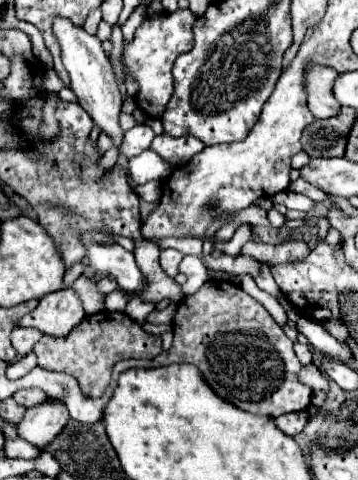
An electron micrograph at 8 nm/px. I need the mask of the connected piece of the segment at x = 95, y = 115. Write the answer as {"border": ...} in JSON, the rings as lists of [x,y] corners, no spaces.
{"border":[[[54,18],[54,36],[60,44],[60,54],[62,54],[62,64],[70,74],[70,90],[78,96],[78,104],[90,114],[94,124],[102,128],[112,140],[114,146],[100,158],[102,168],[112,168],[118,160],[118,144],[122,142],[124,132],[120,130],[118,116],[120,116],[120,106],[122,106],[122,96],[114,78],[114,70],[110,64],[110,58],[104,54],[100,40],[92,34],[88,34],[82,26],[72,24],[68,18]]]}

